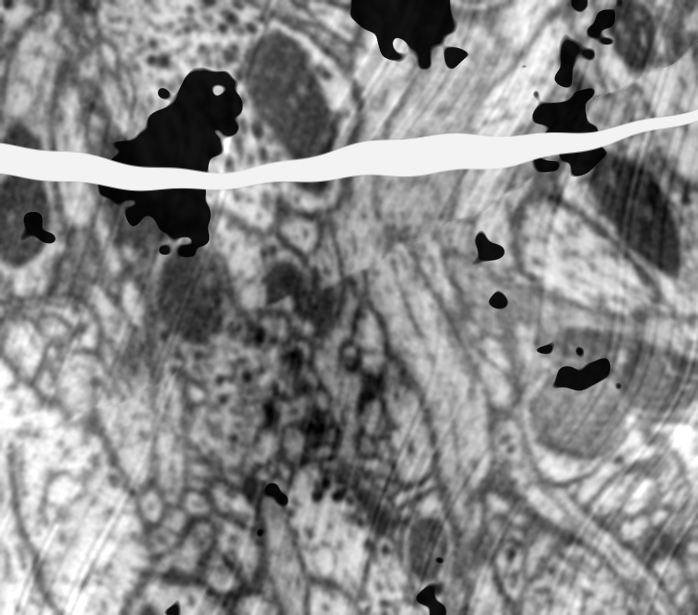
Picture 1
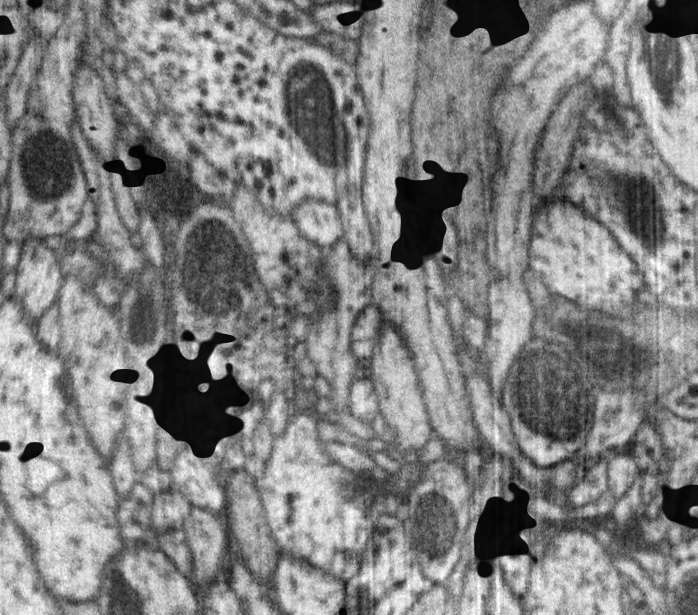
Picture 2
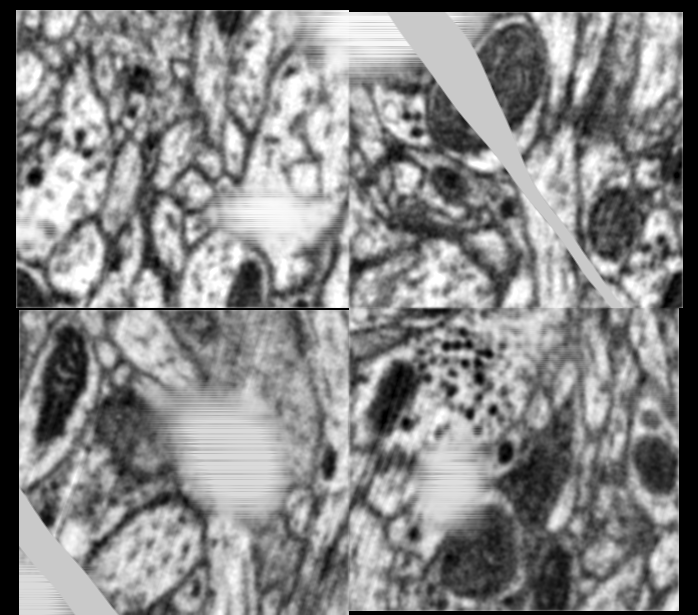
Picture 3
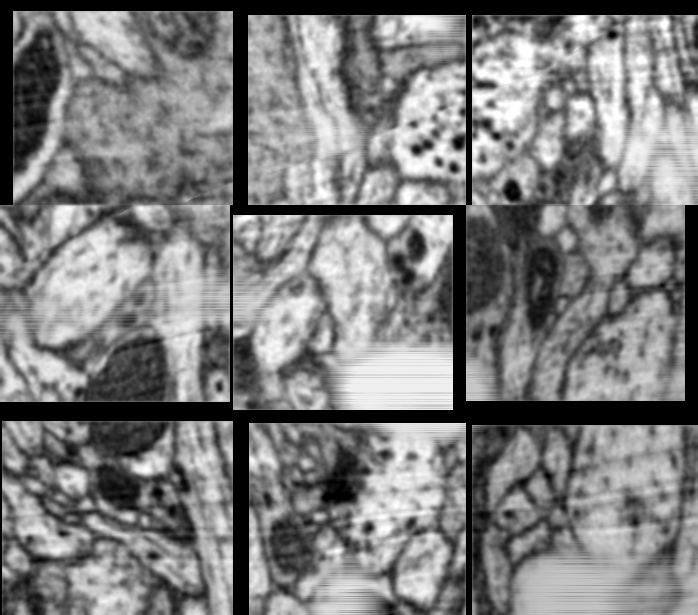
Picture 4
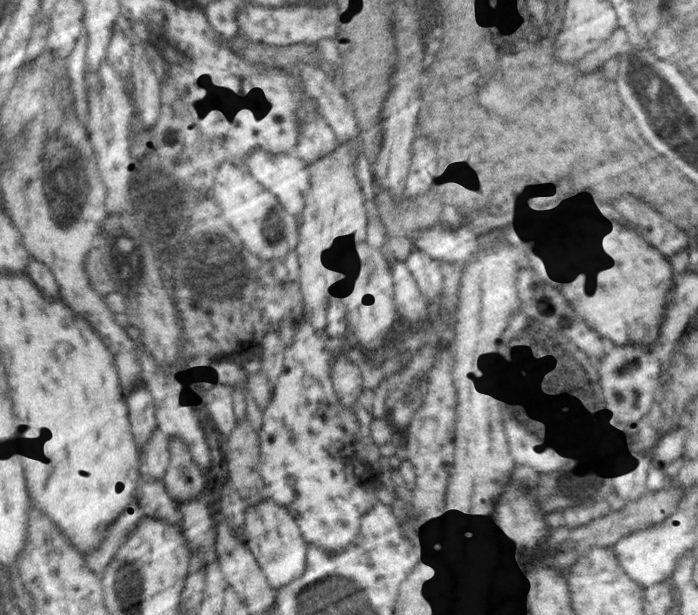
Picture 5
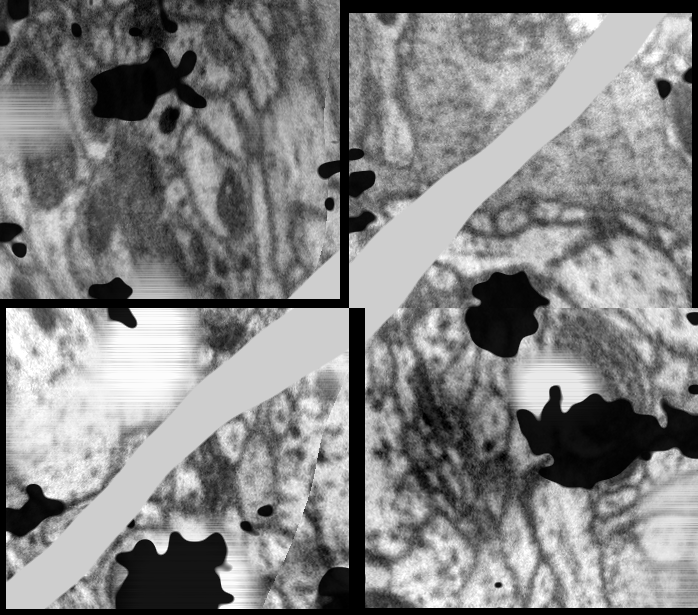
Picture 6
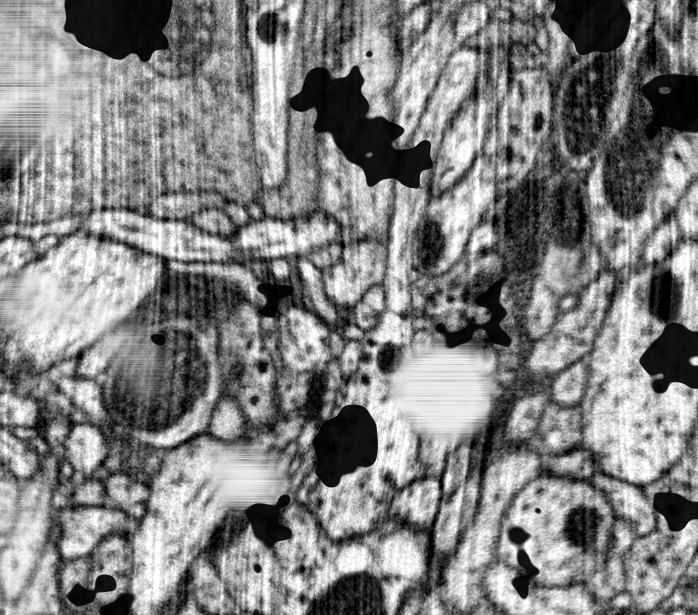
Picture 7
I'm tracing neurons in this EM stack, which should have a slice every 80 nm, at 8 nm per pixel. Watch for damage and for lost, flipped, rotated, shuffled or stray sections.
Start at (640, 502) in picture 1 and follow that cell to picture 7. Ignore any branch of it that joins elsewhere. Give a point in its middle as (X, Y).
(84, 446)

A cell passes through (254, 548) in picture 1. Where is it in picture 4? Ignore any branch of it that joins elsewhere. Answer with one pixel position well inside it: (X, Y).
(493, 562)

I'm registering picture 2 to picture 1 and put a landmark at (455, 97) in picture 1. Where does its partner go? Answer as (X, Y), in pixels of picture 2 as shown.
(460, 84)

